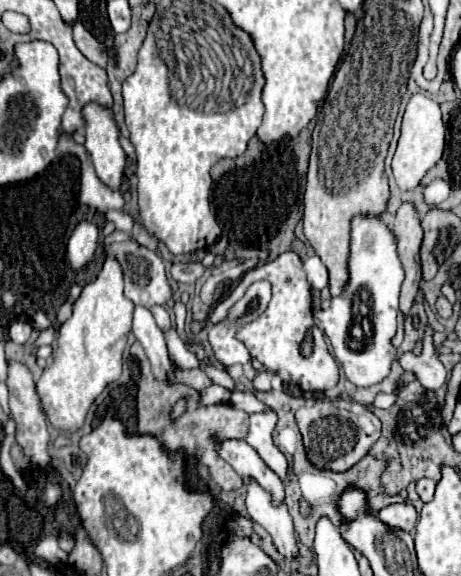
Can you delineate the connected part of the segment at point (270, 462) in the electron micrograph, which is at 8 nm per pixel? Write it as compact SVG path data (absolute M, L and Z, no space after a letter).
M254 413L250 415L250 429L246 435L246 443L250 443L262 461L282 479L288 479L288 461L280 453L280 449L272 441L272 433L276 429L278 417L276 413Z

